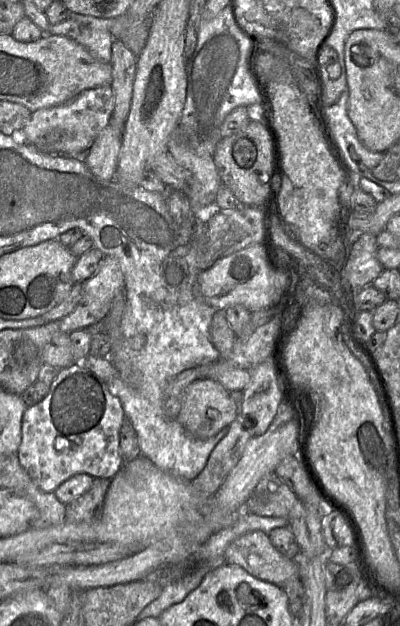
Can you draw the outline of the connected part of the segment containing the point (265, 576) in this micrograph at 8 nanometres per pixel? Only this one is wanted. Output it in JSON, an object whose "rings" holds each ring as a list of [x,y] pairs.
{"rings":[[[255,530],[242,534],[224,552],[227,563],[236,564],[253,576],[283,589],[283,584],[299,577],[296,562],[279,552],[268,534]]]}

